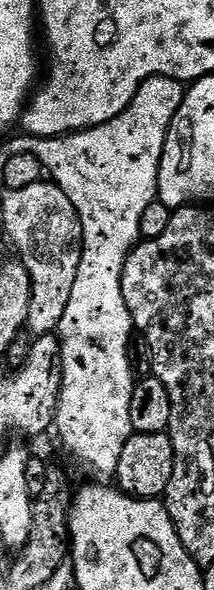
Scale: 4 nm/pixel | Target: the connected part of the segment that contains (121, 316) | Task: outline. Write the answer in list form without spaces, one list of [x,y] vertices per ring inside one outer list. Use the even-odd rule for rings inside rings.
[[[151,76],[141,86],[141,90],[137,90],[137,94],[133,98],[133,102],[129,102],[129,106],[121,114],[117,114],[117,118],[113,118],[109,122],[105,122],[101,126],[93,126],[86,128],[83,132],[69,132],[66,136],[29,136],[24,135],[22,151],[33,154],[33,158],[37,158],[37,162],[41,162],[44,173],[57,187],[65,192],[66,197],[73,202],[76,207],[77,214],[80,216],[81,226],[84,228],[84,246],[83,246],[83,261],[77,269],[77,280],[74,283],[73,294],[70,295],[69,304],[65,309],[64,317],[61,318],[57,335],[63,342],[63,389],[59,395],[59,408],[55,412],[54,427],[59,428],[59,436],[63,439],[63,444],[80,460],[83,464],[88,464],[93,471],[96,472],[96,477],[108,478],[114,477],[117,470],[117,462],[121,458],[121,450],[125,446],[125,442],[133,434],[131,423],[129,422],[129,402],[133,398],[133,390],[135,389],[136,377],[131,376],[131,360],[127,357],[127,347],[131,344],[131,336],[133,337],[133,325],[131,315],[129,314],[129,306],[125,306],[125,298],[123,297],[123,267],[127,261],[127,255],[131,253],[131,249],[136,244],[140,243],[142,230],[142,218],[148,210],[151,203],[157,200],[159,194],[159,167],[161,166],[161,158],[165,150],[165,138],[171,129],[173,118],[177,114],[177,110],[183,101],[185,91],[184,81],[174,80],[168,76]]]

